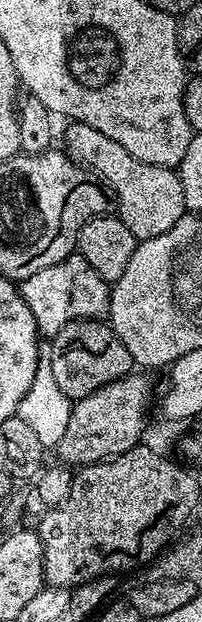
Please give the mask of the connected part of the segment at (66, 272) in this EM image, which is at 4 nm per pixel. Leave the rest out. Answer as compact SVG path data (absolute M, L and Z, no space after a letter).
M80 254L63 258L63 262L55 262L55 266L46 266L31 274L31 278L20 281L19 291L23 302L27 302L27 310L31 310L35 318L35 326L42 337L52 338L76 320L95 320L104 317L109 311L110 281L95 274L95 266L87 262Z

